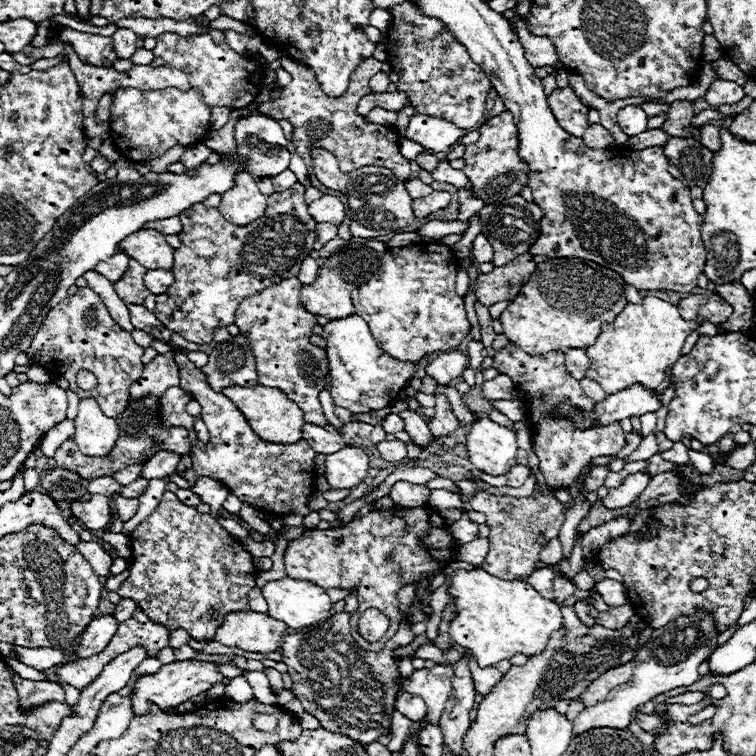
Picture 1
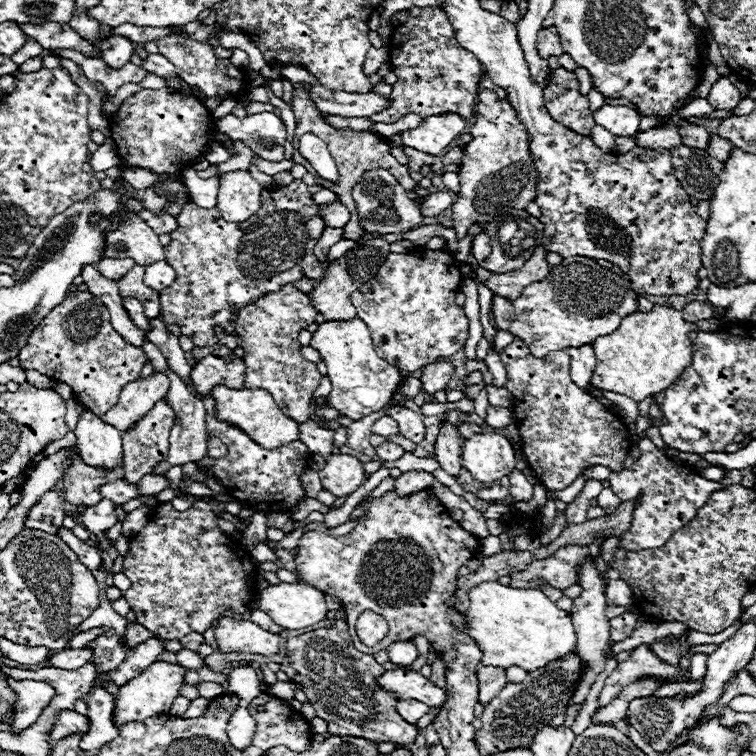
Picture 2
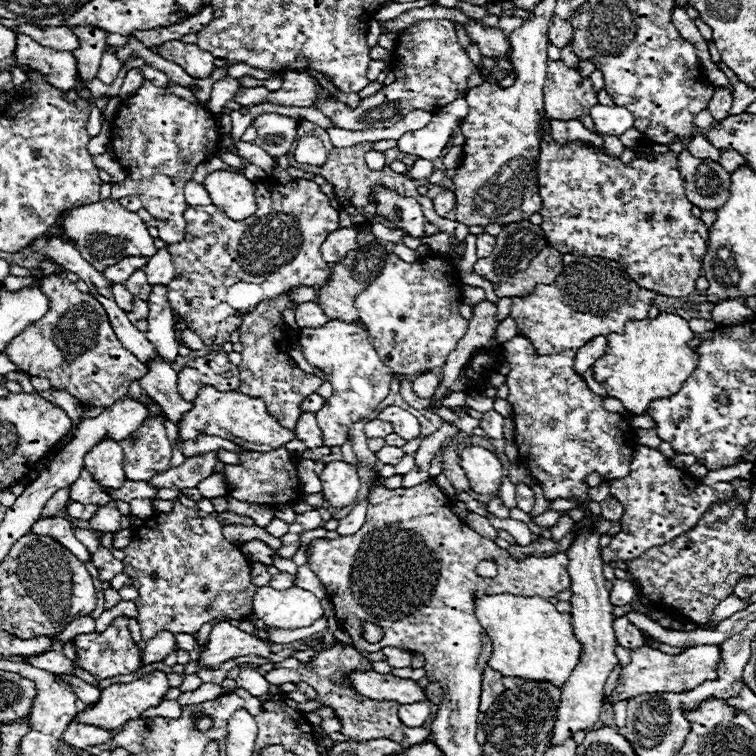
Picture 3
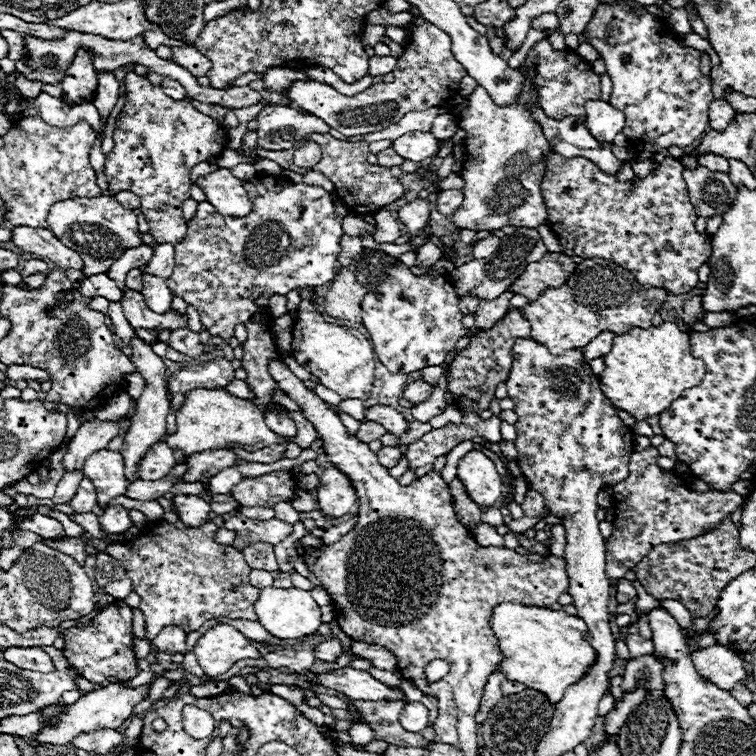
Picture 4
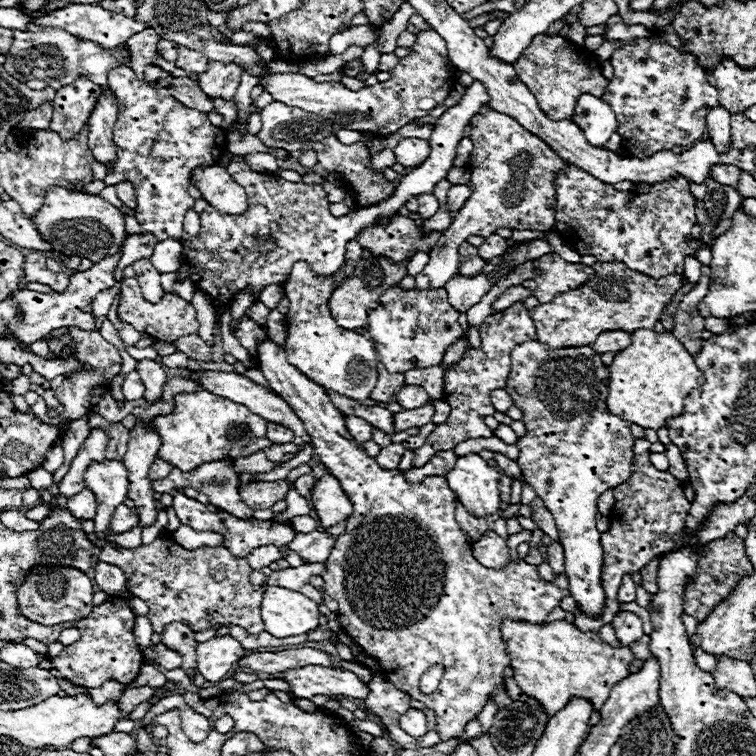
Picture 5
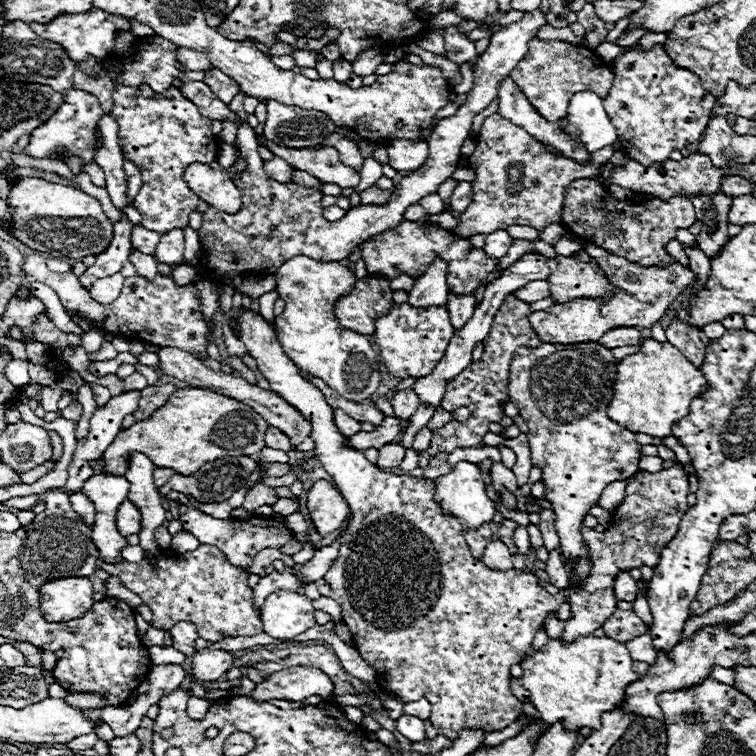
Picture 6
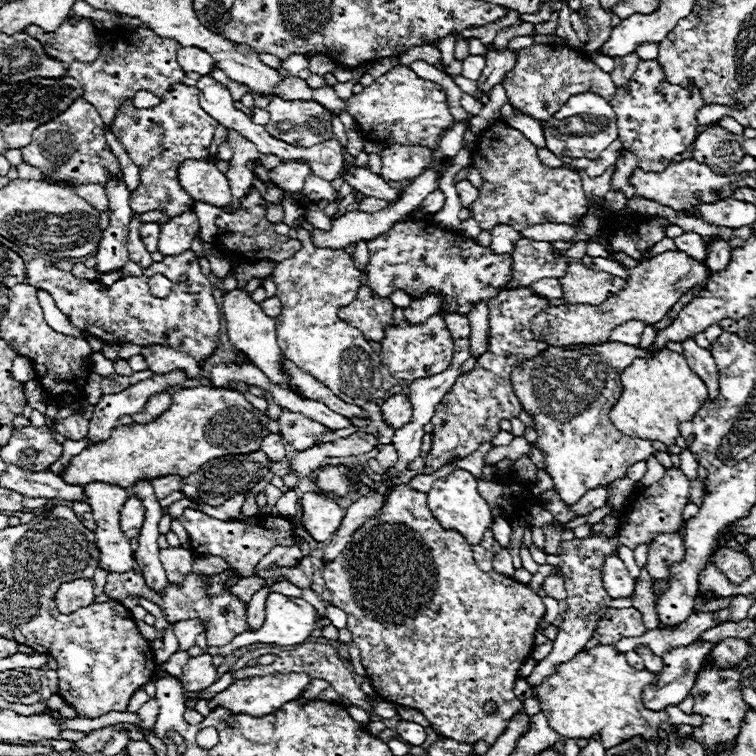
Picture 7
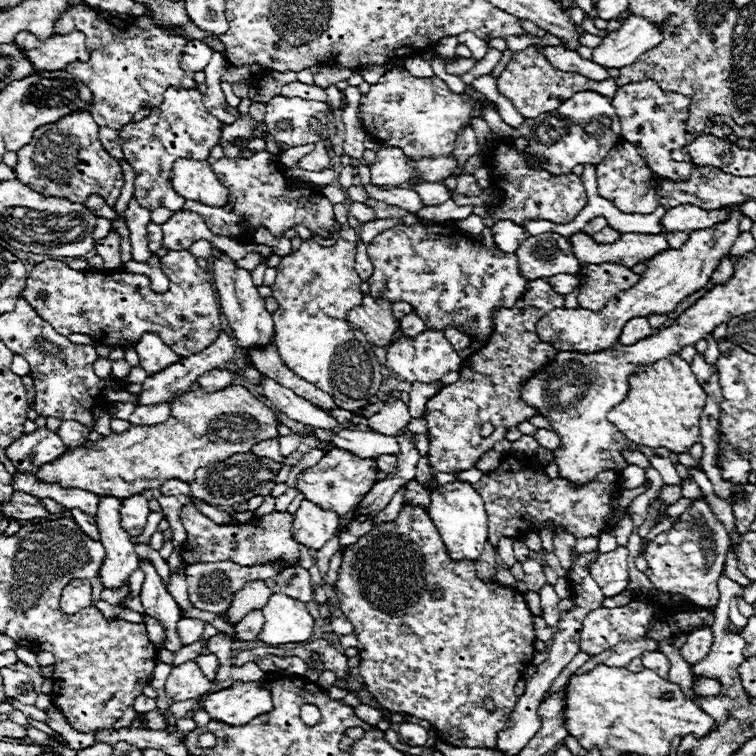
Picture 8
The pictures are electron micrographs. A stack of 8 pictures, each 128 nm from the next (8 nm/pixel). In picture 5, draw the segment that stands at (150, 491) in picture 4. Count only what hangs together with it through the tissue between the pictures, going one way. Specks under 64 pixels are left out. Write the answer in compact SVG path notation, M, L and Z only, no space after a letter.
M218 460L218 462L206 462L202 466L198 466L198 470L192 470L192 472L182 472L178 468L174 468L166 480L162 482L152 482L152 488L154 492L160 492L160 494L172 494L172 490L182 490L182 488L194 488L198 490L200 494L206 494L210 504L214 506L220 506L224 512L236 516L236 518L252 518L254 510L250 510L242 500L240 500L240 494L238 494L238 472L232 468L232 462L230 460Z

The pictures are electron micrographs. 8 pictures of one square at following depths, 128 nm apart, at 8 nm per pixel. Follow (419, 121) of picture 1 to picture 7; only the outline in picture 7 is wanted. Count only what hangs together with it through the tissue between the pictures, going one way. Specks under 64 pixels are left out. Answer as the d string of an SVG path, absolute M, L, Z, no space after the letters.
M392 144L380 152L382 172L386 182L402 182L418 178L428 166L432 166L432 152L424 146L400 146Z

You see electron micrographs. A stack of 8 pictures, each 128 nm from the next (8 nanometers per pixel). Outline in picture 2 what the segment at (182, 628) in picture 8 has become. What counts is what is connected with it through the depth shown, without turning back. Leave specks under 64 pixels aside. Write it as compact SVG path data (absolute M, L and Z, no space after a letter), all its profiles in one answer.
M150 638L132 648L132 652L126 656L126 662L122 662L122 666L114 670L114 674L108 674L106 678L100 680L112 680L118 686L122 686L128 680L142 674L150 664L154 664L162 652L164 652L164 642L160 638Z

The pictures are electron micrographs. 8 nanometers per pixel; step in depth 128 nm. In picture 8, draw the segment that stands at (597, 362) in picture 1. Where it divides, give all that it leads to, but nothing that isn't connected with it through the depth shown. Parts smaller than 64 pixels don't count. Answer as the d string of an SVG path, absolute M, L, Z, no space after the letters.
M680 356L664 358L654 366L640 368L630 376L630 394L626 402L614 406L608 418L632 442L650 448L668 448L674 454L688 452L700 440L700 414L706 404L706 392L690 370L690 364Z

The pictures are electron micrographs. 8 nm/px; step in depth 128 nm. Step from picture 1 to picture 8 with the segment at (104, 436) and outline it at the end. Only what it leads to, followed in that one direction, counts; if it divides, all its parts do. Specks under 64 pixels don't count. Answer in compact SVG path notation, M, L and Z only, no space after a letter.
M100 498L96 524L100 530L100 542L106 550L106 558L98 576L104 588L118 590L126 584L128 576L140 566L140 558L134 552L132 536L120 526L118 498Z

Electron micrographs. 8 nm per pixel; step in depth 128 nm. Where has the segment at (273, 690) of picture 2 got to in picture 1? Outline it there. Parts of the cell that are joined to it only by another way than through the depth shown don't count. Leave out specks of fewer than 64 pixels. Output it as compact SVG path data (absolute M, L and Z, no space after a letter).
M266 668L266 670L264 670L264 674L268 676L268 680L270 680L270 686L272 686L272 690L274 690L274 692L280 692L280 690L284 690L282 674L280 674L278 670L274 670L274 668Z

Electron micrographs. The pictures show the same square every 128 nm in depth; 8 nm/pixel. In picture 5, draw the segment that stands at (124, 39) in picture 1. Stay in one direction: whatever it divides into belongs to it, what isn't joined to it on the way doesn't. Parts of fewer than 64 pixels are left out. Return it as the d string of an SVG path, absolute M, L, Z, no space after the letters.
M106 90L100 100L98 106L94 108L94 114L90 116L88 122L88 146L92 156L110 166L116 160L116 144L114 144L114 136L112 136L112 128L118 120L118 104L116 98L110 90Z

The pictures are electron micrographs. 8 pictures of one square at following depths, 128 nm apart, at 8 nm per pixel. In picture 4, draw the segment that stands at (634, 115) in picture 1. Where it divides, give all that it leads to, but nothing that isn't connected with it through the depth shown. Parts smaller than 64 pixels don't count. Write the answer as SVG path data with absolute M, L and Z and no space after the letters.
M588 100L586 102L586 128L598 142L612 142L618 132L624 128L624 114L616 110L612 104L604 100Z

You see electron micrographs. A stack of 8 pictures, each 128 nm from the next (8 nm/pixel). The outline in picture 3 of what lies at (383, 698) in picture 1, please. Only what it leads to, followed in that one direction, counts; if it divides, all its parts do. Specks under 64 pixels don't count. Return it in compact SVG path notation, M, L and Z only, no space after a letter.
M338 642L328 648L328 650L316 650L316 660L308 662L308 664L300 664L296 670L288 670L288 668L278 668L268 672L264 678L274 684L280 686L284 682L306 682L310 684L316 692L318 692L318 702L322 702L324 706L332 706L338 714L338 718L342 720L342 734L358 740L358 742L368 742L368 740L378 740L378 738L388 738L394 742L400 742L402 746L414 746L414 744L422 744L430 738L430 728L420 726L418 730L410 730L408 726L402 726L400 718L398 718L398 704L396 702L386 702L370 700L370 698L362 698L360 694L354 694L354 690L350 690L350 686L346 686L346 670L370 670L370 662L360 656L356 652L356 648L344 648Z

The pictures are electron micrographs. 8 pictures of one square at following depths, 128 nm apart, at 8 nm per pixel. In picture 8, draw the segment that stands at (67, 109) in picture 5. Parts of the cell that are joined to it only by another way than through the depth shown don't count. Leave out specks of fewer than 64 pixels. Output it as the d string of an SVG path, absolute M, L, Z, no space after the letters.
M90 112L70 114L70 118L54 122L54 126L38 128L32 142L22 146L22 150L18 150L16 154L18 164L12 168L16 172L16 178L42 196L68 198L70 202L84 204L88 196L98 194L110 208L114 208L116 198L120 196L124 184L122 168L98 142L98 124L94 122Z

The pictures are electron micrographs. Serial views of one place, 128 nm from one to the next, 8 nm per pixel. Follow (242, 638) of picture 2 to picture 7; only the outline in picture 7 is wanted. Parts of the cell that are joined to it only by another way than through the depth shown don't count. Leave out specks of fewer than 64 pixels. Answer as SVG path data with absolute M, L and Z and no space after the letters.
M210 654L190 658L186 662L186 666L182 668L182 676L180 676L180 684L186 692L204 690L210 684L214 684L216 680L218 680L218 672L212 666L212 656Z

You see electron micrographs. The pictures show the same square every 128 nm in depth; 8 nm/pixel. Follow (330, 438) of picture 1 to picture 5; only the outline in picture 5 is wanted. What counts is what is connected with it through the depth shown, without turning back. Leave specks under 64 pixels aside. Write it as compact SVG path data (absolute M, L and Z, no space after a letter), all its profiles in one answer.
M194 370L194 372L192 372L192 380L198 382L200 388L204 388L204 390L208 390L208 392L214 392L214 394L218 394L218 396L222 396L222 398L228 398L228 400L236 402L236 404L244 404L250 412L258 414L258 416L264 418L266 422L272 422L272 424L280 424L280 426L290 428L290 430L294 432L294 442L296 442L296 444L306 444L306 442L310 442L310 436L308 436L306 428L304 428L304 422L294 414L294 410L292 410L282 398L278 398L274 392L270 392L268 388L264 388L264 386L252 382L250 378L240 376L240 374L234 374L234 372L228 374L228 372L218 372L218 370Z

